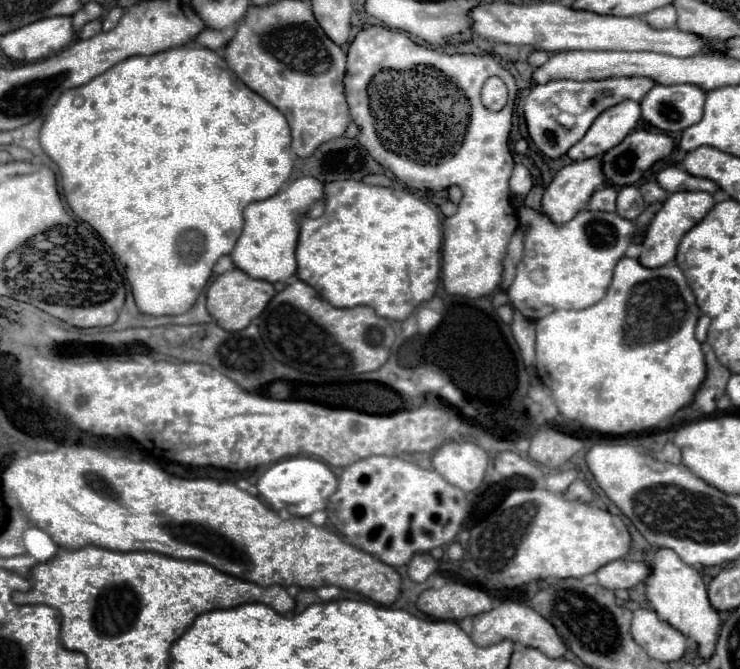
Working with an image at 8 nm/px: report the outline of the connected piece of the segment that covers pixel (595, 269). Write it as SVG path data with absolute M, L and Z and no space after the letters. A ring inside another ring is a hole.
M527 206L519 208L519 222L527 224L525 236L525 254L515 278L515 286L509 286L507 296L513 308L523 316L537 318L551 310L583 310L597 304L611 280L615 264L625 256L627 246L631 244L635 226L611 212L579 212L569 224L553 224L545 220L541 212L535 212ZM523 274L545 274L545 282L531 282Z

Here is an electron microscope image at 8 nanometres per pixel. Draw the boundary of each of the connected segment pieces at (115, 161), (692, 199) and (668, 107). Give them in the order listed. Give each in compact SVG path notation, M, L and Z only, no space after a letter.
M179 46L151 56L131 56L115 64L107 72L95 76L91 82L79 88L65 90L59 102L51 108L51 112L45 118L45 124L41 128L41 146L51 156L51 160L59 166L63 192L71 210L81 220L91 224L101 234L101 238L111 246L117 258L123 262L125 276L127 282L131 284L135 304L143 314L149 316L183 314L195 304L197 296L201 294L201 290L205 288L211 276L215 262L221 256L229 254L233 250L233 244L237 242L237 236L241 234L243 228L243 208L251 202L265 200L277 194L279 188L285 184L285 180L289 180L295 160L294 156L289 154L291 130L285 116L273 104L261 98L257 92L247 88L229 70L225 60L217 52L201 46Z
M675 192L675 194L671 194L663 202L663 208L655 214L651 226L647 228L645 240L641 244L641 248L643 248L641 258L639 258L641 264L645 264L647 268L659 268L659 266L665 266L665 264L673 262L681 238L695 224L699 224L705 218L705 214L713 208L713 204L715 204L715 200L713 200L713 196L709 192Z
M655 84L641 100L641 116L661 132L681 132L701 120L705 96L693 84Z

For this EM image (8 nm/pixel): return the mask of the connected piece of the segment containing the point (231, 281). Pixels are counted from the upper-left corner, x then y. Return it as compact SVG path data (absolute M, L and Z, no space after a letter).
M239 268L229 270L221 276L217 276L213 280L213 284L207 290L207 312L215 318L215 322L229 330L229 332L237 332L243 330L251 324L251 320L255 320L267 306L267 302L275 296L275 288L273 284L265 282L265 280L255 280L249 278L245 272L241 272Z

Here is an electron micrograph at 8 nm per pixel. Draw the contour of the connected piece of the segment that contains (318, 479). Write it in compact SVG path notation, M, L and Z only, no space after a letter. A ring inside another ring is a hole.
M295 456L269 466L257 480L257 488L259 496L271 508L287 510L291 516L311 516L313 512L327 508L329 496L337 490L337 478L325 462L309 456Z

